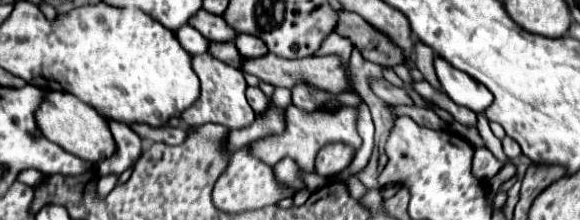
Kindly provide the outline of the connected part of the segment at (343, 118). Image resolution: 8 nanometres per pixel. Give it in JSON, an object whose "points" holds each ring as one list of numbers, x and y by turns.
{"points":[[291,105,285,113,285,121,287,121,285,133,251,143,253,155,257,159,261,159,263,163,267,163,269,167,273,167,283,157,293,157,299,167,303,167,305,171,313,171,315,155,327,143,341,141,341,143,351,145,355,149,361,147,361,137,357,133,357,107,341,107,339,111,319,111,317,109,315,113,305,113,305,111]]}

